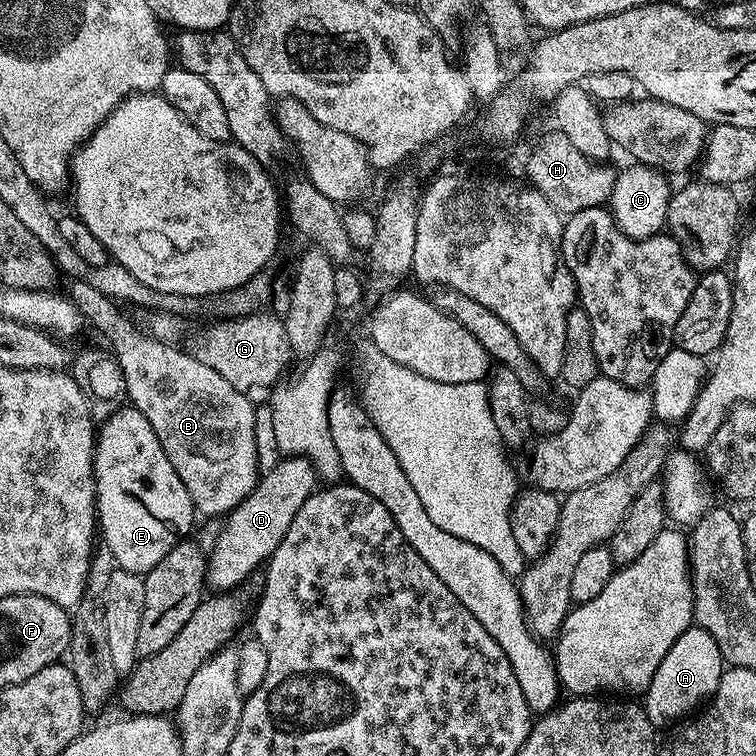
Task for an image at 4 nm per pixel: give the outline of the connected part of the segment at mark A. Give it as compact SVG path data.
M699 626L690 627L675 640L644 691L642 707L651 724L662 728L690 711L702 699L715 695L723 671L724 659L714 638Z

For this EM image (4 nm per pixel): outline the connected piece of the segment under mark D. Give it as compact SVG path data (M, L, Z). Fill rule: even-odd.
M304 456L280 458L280 461L261 475L254 490L231 512L223 517L224 525L218 528L216 540L206 556L206 584L217 593L227 593L235 584L251 574L258 565L263 565L282 542L294 514L302 510L302 502L317 491L316 468Z

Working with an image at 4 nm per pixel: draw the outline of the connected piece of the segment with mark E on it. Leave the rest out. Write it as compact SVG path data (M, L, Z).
M122 406L99 425L98 435L94 440L94 471L96 474L96 511L98 513L98 532L104 535L103 547L110 550L119 567L127 572L149 572L181 538L187 537L192 528L194 509L192 499L182 486L182 478L170 466L170 458L166 458L166 450L162 450L162 442L158 442L158 434L154 434L154 426L146 422L146 418L137 408Z

